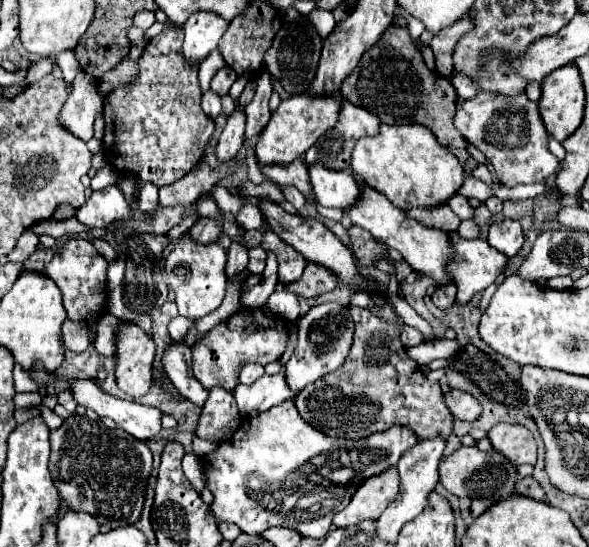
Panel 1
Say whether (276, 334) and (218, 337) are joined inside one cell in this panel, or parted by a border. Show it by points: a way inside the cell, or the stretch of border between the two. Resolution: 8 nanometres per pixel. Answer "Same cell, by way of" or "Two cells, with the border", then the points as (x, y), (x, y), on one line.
Same cell, by way of (260, 344), (230, 348)

